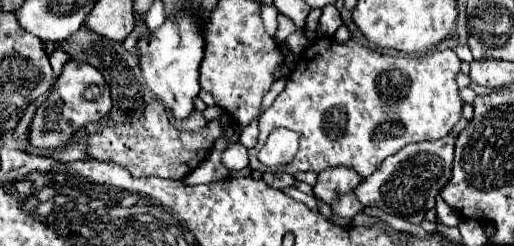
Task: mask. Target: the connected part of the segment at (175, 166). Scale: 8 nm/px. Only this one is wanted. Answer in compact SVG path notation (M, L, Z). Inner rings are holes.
M154 102L144 108L144 114L134 120L112 120L104 118L100 122L100 128L92 134L88 134L88 156L94 160L104 162L116 162L136 178L142 176L158 176L168 180L178 180L188 176L208 154L214 140L222 134L222 128L218 120L210 122L202 134L188 134L178 132L170 126L168 116L164 112L164 106Z

